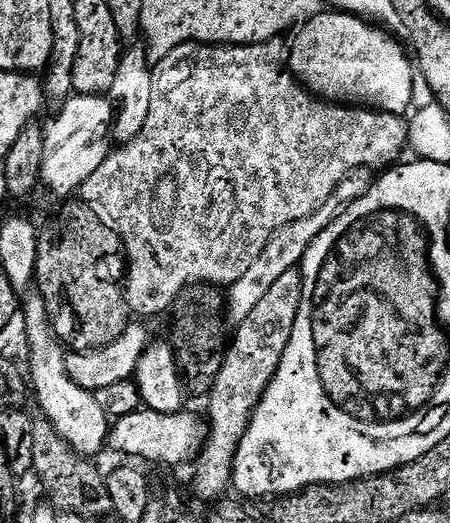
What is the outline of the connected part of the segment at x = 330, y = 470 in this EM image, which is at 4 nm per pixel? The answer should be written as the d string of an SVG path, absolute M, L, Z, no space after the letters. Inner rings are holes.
M299 306L298 319L294 323L290 343L286 343L282 363L274 379L268 384L264 398L256 408L252 422L249 423L246 435L242 439L244 449L248 449L248 485L240 485L240 488L235 491L241 498L280 499L285 495L295 495L303 489L310 489L314 485L343 487L354 481L389 473L392 469L400 468L401 465L408 465L408 449L376 449L376 445L356 445L356 433L352 433L352 425L348 425L348 421L344 421L340 411L336 411L322 395L312 365L314 347L310 345L312 345L312 331L308 321L308 311Z

